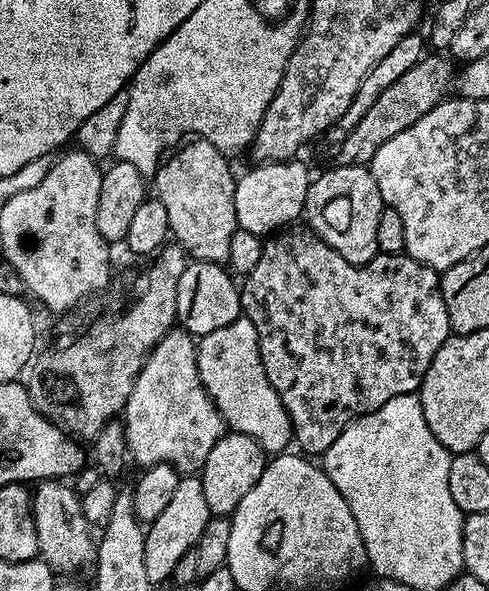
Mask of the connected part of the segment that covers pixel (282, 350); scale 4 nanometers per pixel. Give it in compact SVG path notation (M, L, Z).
M284 227L264 240L261 259L257 259L257 267L253 267L253 271L245 274L241 281L241 313L242 316L248 317L257 331L261 363L265 367L265 375L269 379L273 391L277 391L277 395L289 415L294 444L296 446L299 444L298 448L304 454L322 455L329 447L333 447L333 439L337 439L337 435L341 435L341 431L345 431L349 422L356 421L358 417L364 417L367 413L377 411L385 403L389 403L389 399L393 399L397 395L415 393L423 381L423 376L433 355L437 355L439 348L443 346L448 337L452 336L452 331L449 315L445 311L445 299L439 290L440 274L436 270L417 259L408 257L406 252L380 253L369 263L354 265L341 259L341 255L337 255L337 251L333 251L333 247L325 244L316 235L314 229L310 227L295 228L299 227Z

